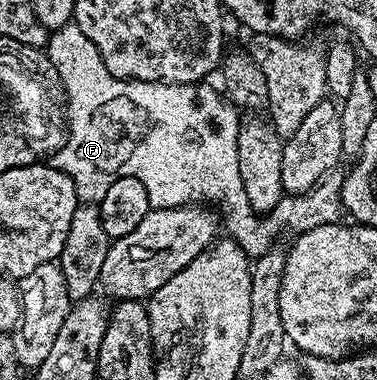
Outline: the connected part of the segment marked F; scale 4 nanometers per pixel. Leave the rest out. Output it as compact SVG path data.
M74 21L66 23L65 26L50 32L45 54L51 58L51 67L59 74L59 83L63 86L64 93L67 94L67 140L64 141L63 148L56 153L55 159L53 159L53 166L58 171L63 171L69 176L75 186L77 197L84 204L98 204L99 199L105 197L105 189L109 189L109 185L113 185L113 181L117 181L121 177L137 177L137 181L141 181L141 185L145 185L145 193L149 193L149 205L152 209L173 209L174 207L215 205L211 203L219 203L217 211L221 216L222 222L225 224L226 234L234 239L244 253L252 260L259 259L265 252L274 248L277 243L275 238L277 238L286 227L291 230L291 233L298 233L301 231L308 231L309 229L317 229L317 225L337 223L344 218L344 172L339 169L332 171L330 175L326 175L325 178L319 182L319 186L316 187L314 191L307 192L306 195L292 195L289 201L280 201L272 211L263 214L253 210L249 205L249 197L245 197L245 185L241 185L241 169L237 169L237 137L239 136L239 128L241 126L241 118L239 119L239 116L241 116L240 112L234 104L228 102L218 91L219 96L218 93L210 87L210 82L146 83L145 81L137 81L136 79L118 79L117 77L113 77L113 73L109 73L109 69L105 69L105 61L101 61L101 53L97 53L97 45L93 45L93 41L89 41L89 37L85 37L85 33L81 33L81 29Z

